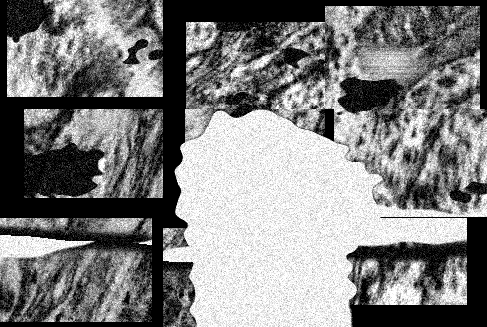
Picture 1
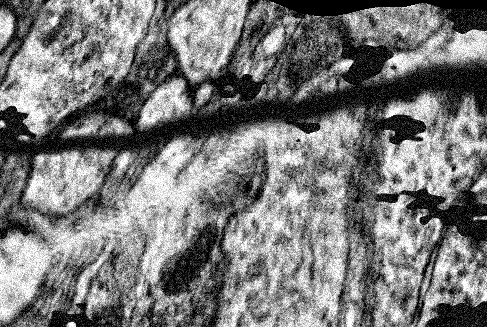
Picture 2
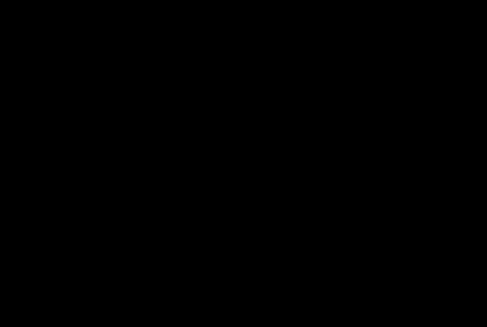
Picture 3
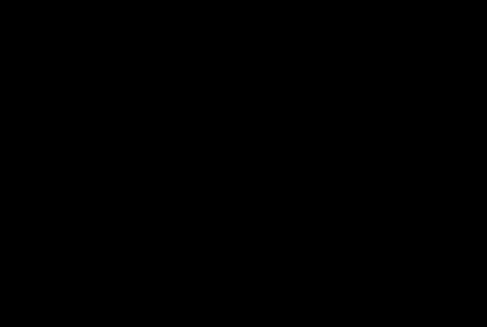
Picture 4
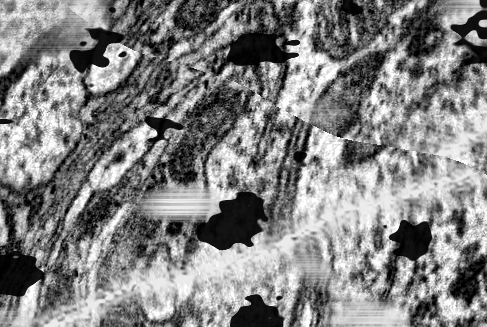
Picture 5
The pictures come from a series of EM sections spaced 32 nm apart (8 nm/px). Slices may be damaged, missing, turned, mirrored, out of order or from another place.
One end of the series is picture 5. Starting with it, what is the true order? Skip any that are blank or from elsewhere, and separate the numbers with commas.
5, 1, 2

